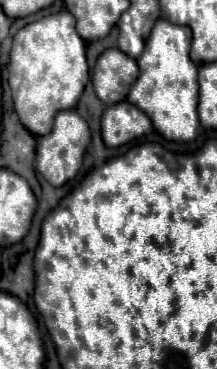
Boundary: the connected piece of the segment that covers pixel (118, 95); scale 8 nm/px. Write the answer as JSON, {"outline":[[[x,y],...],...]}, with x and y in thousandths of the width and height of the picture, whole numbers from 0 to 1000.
{"outline":[[[502,130],[447,157],[429,190],[438,255],[493,287],[539,282],[585,266],[585,249],[613,217],[631,217],[631,206],[641,206],[631,168],[548,130]]]}

